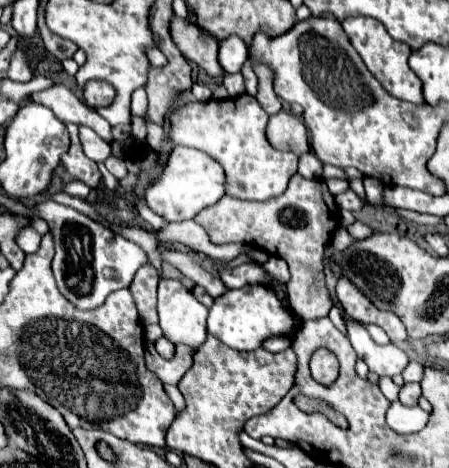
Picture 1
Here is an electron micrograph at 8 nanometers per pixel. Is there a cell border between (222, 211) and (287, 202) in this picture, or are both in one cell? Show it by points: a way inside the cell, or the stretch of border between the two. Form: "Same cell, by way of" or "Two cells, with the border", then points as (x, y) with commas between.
Same cell, by way of (255, 209)

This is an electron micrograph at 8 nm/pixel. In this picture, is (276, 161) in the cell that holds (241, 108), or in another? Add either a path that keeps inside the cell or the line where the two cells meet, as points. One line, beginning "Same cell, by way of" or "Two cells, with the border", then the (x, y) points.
Same cell, by way of (257, 142)

